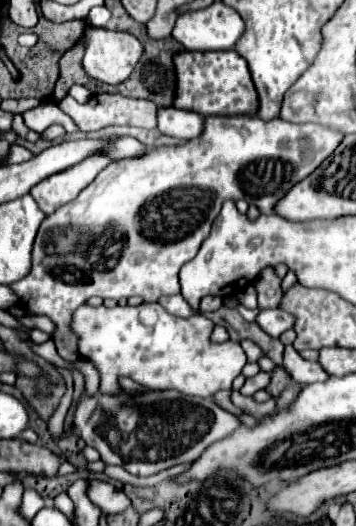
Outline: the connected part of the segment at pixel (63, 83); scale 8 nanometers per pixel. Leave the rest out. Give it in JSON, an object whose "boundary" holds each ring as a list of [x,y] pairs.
{"boundary":[[[76,43],[72,49],[68,49],[62,55],[62,59],[60,59],[60,79],[58,79],[56,89],[54,89],[54,99],[56,101],[66,97],[68,89],[74,83],[80,83],[80,85],[88,83],[88,77],[82,71],[82,55],[84,55],[84,45],[82,43]]]}

